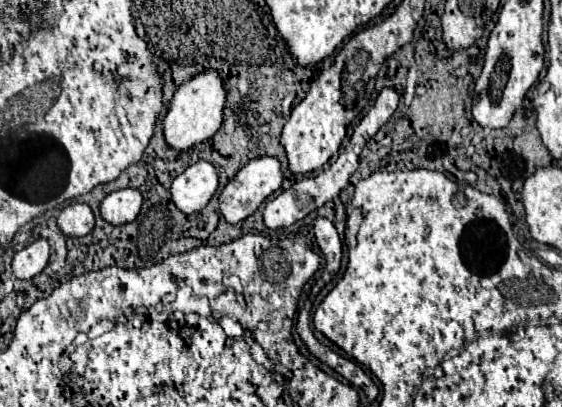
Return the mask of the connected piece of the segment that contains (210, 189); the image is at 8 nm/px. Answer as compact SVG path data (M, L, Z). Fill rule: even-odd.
M199 160L173 180L171 196L181 212L195 214L209 204L217 188L219 188L217 168L207 160Z

